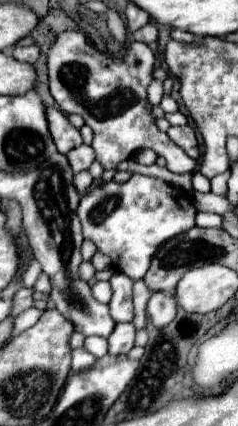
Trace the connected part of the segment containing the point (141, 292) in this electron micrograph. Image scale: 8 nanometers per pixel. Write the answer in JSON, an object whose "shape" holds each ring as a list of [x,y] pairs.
{"shape":[[[140,279],[140,281],[134,281],[134,313],[136,313],[136,317],[134,317],[134,325],[136,325],[136,329],[144,329],[146,327],[146,303],[148,303],[148,299],[150,299],[150,291],[148,291],[148,287],[144,285],[144,281]]]}

